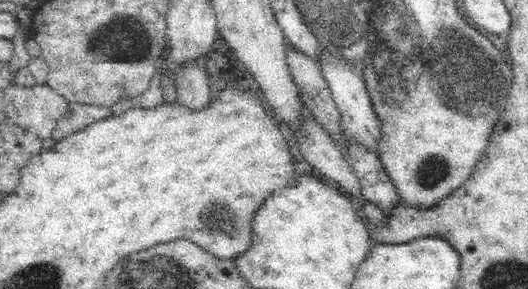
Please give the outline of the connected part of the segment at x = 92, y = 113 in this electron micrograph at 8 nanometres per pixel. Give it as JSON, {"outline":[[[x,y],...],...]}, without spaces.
{"outline":[[[68,101],[67,112],[57,121],[51,137],[58,141],[64,136],[78,132],[89,124],[103,120],[111,115],[113,115],[113,112],[110,107]]]}

